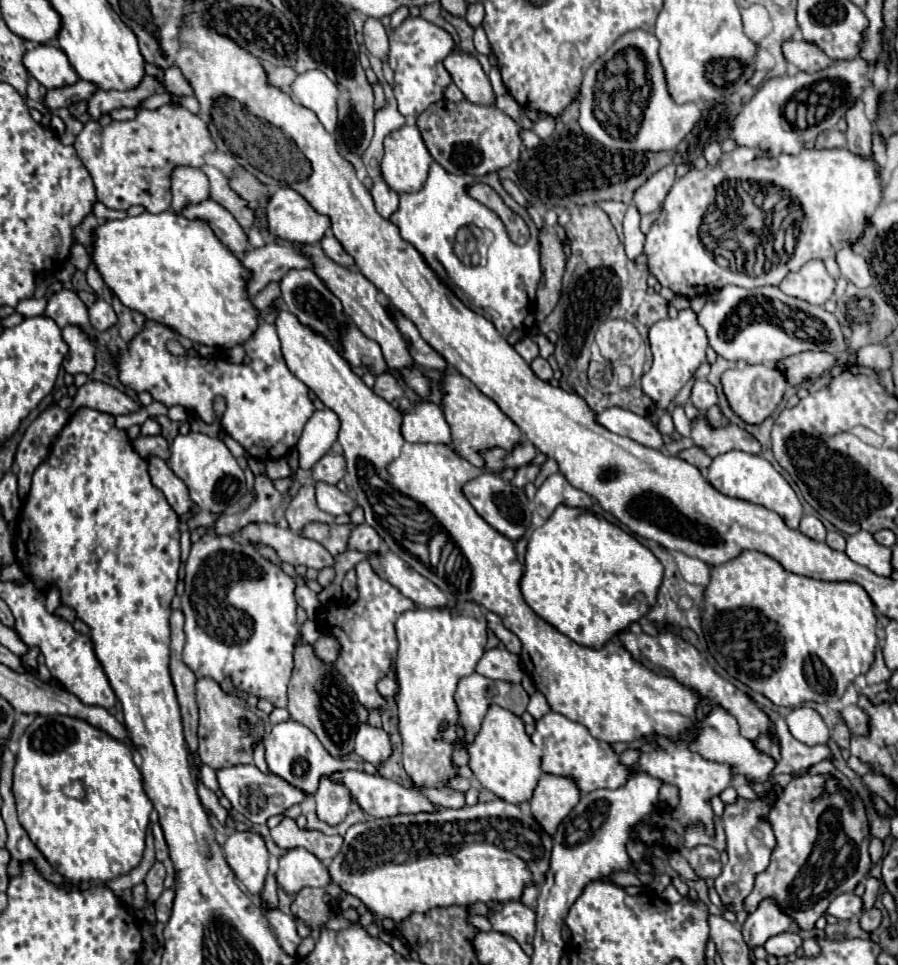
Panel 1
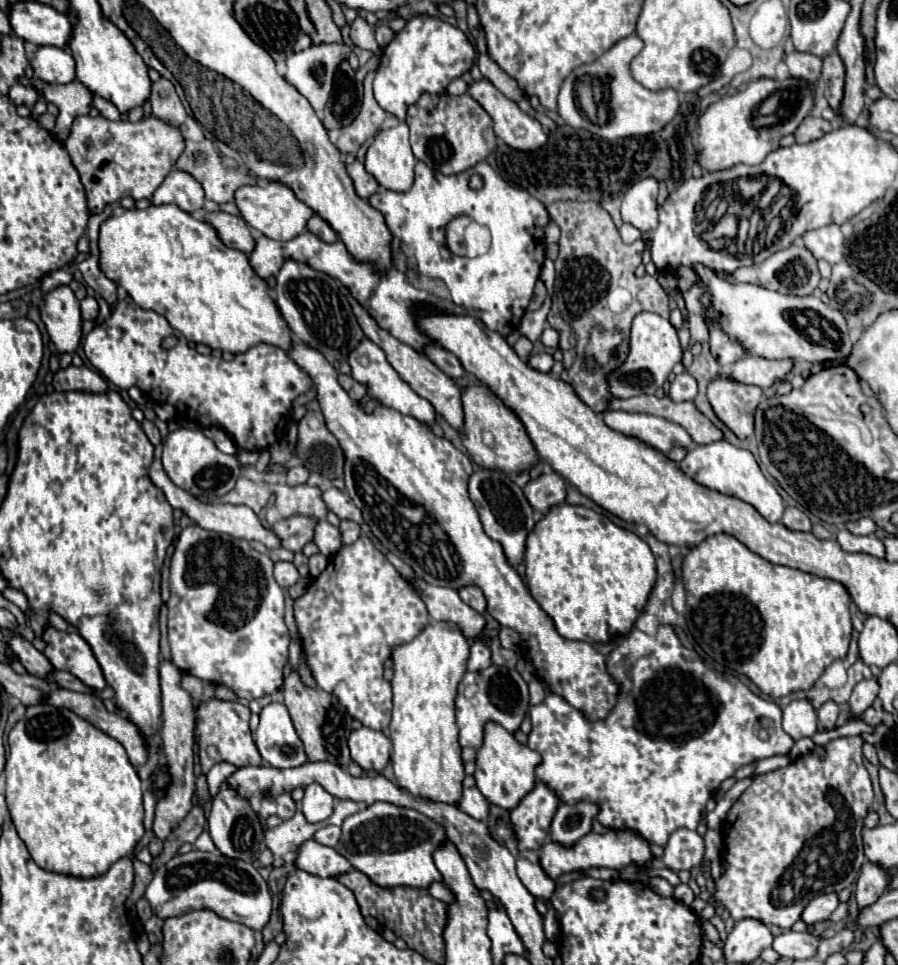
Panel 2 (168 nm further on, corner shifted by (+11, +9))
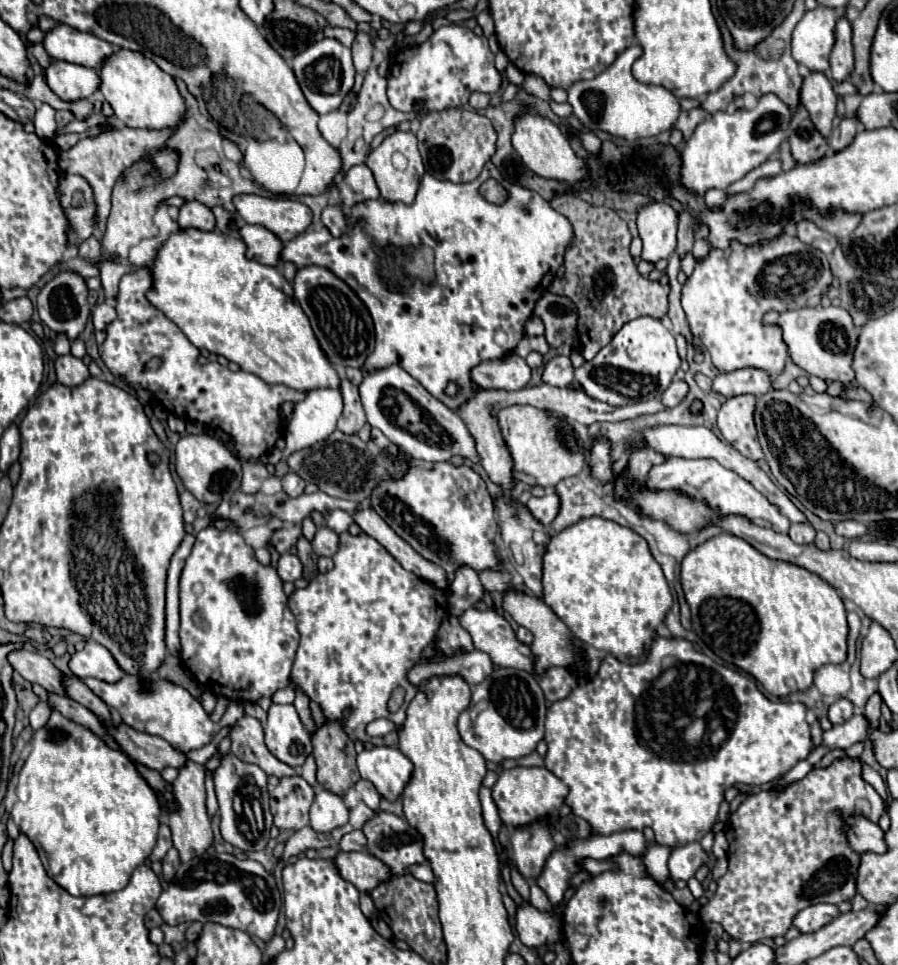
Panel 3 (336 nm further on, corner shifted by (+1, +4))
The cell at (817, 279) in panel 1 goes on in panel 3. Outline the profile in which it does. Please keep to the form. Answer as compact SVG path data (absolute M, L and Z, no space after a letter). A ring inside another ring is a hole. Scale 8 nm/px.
M785 234L769 244L763 244L763 248L761 246L747 248L739 242L733 242L727 250L709 250L707 260L695 264L693 276L687 278L687 282L683 284L681 304L687 314L693 336L701 340L713 364L721 372L733 372L739 368L753 366L753 368L763 368L771 372L771 376L777 376L789 358L787 346L781 338L781 330L777 326L761 324L761 316L767 310L781 310L781 308L791 310L801 306L817 306L821 302L821 296L827 292L831 278L833 274L831 274L827 256L821 250L815 250L813 246L799 242L799 238L795 236ZM777 262L781 262L781 266L785 268L785 274L781 278L775 276Z

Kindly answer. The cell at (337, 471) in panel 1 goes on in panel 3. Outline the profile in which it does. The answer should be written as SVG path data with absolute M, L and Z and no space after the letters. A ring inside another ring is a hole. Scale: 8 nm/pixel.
M285 474L283 476L283 490L289 494L289 496L299 496L299 494L303 494L303 490L305 490L305 482L303 482L303 478L299 478L297 474Z

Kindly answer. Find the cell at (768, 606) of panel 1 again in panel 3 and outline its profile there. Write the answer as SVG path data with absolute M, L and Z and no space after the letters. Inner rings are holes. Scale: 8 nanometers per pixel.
M723 532L691 550L681 562L681 582L697 636L721 660L751 674L773 696L805 692L821 666L847 660L847 610L837 590L801 566L763 556L739 536Z

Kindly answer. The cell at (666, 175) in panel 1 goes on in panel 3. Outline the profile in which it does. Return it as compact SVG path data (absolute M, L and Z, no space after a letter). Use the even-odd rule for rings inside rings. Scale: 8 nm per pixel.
M649 200L637 212L637 230L643 240L643 260L667 258L677 246L677 212L663 200Z

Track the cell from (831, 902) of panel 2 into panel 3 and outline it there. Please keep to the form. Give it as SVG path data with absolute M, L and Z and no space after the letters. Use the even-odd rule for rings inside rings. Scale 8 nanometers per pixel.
M815 904L809 906L805 910L801 910L793 924L801 930L801 932L811 932L811 930L819 930L819 926L827 926L827 922L833 922L835 918L839 918L839 908L835 904Z

